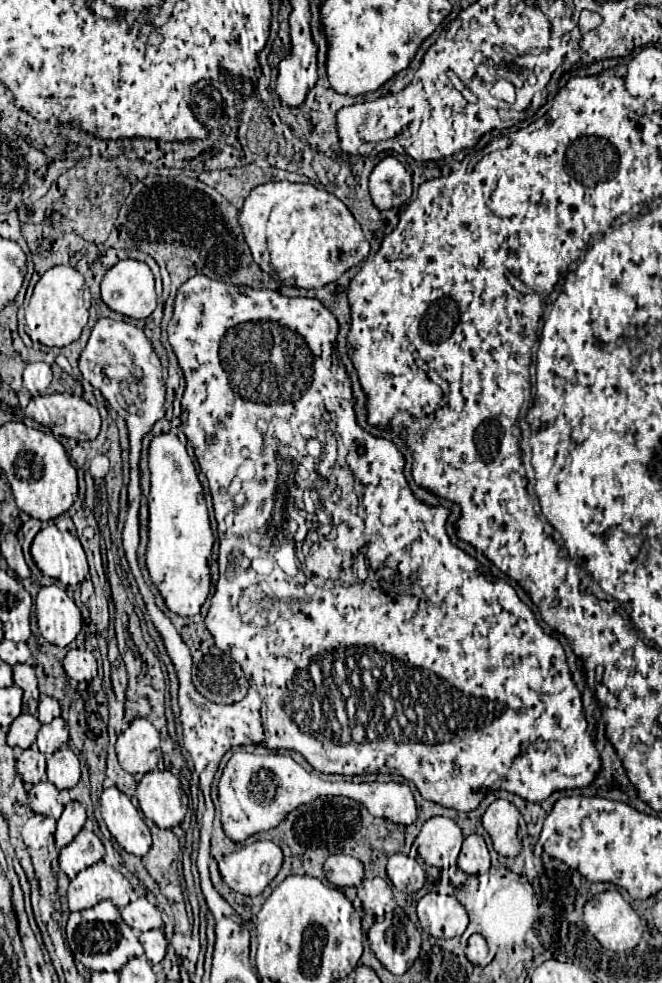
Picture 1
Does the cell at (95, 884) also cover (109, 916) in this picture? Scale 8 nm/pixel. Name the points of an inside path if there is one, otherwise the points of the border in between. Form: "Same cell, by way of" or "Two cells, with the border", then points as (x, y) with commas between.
Two cells, with the border (71, 912), (85, 911), (85, 909), (95, 907), (95, 905), (98, 905), (99, 903), (101, 903), (101, 901), (104, 900), (112, 901), (120, 910)

